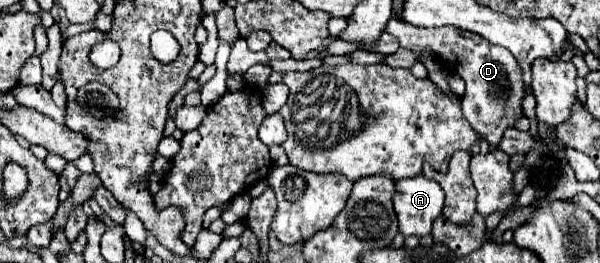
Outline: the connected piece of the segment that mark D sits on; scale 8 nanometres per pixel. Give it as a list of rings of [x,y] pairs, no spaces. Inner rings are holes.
[[[392,18],[386,24],[386,32],[400,40],[402,48],[412,52],[430,50],[434,52],[442,64],[452,64],[456,74],[466,82],[466,94],[462,96],[462,112],[470,126],[480,132],[492,148],[498,146],[506,128],[512,128],[518,118],[522,118],[522,98],[524,98],[524,82],[522,70],[514,56],[506,48],[498,48],[484,40],[478,34],[464,32],[452,26],[442,28],[414,28],[398,18]]]

